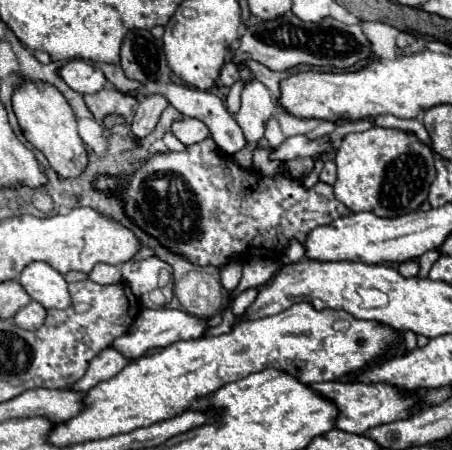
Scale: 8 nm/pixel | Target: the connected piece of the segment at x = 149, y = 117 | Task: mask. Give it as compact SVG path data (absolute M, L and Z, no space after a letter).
M160 93L142 97L140 103L138 103L138 109L136 109L136 115L134 115L134 119L132 119L132 125L130 125L132 135L136 135L136 137L148 135L148 133L156 127L162 111L164 111L168 105L170 105L168 99L166 99L164 95L160 95Z

